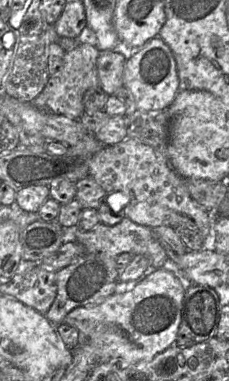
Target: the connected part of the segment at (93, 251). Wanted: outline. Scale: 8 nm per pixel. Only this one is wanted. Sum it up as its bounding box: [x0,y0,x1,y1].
[45,217,169,326]

